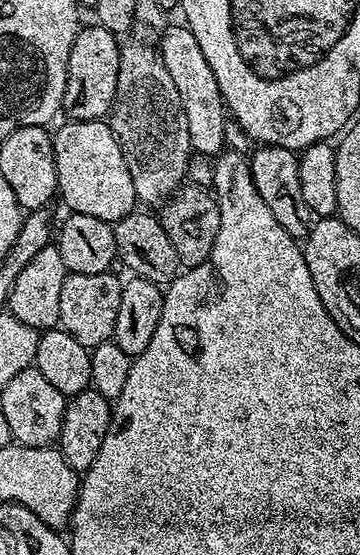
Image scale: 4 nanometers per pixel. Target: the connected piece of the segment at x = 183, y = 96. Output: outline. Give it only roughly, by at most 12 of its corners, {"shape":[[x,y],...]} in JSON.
{"shape":[[166,25],[163,65],[198,154],[226,149],[225,101],[203,48]]}

